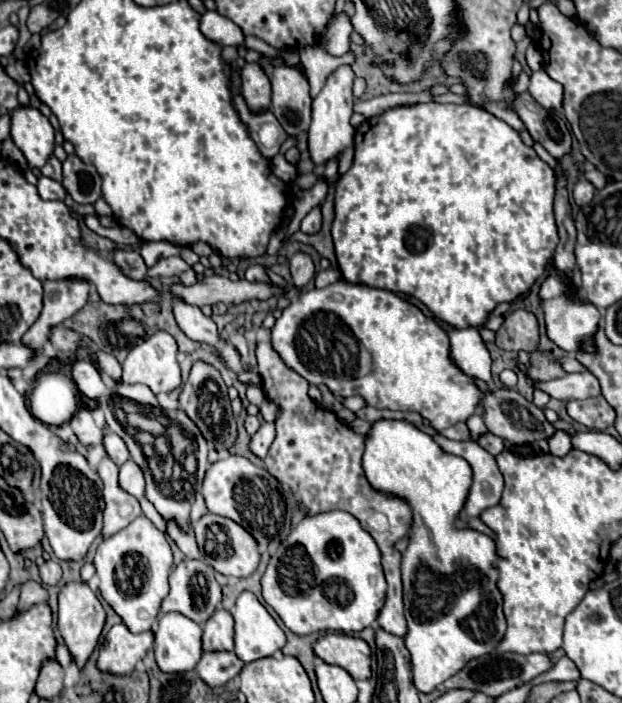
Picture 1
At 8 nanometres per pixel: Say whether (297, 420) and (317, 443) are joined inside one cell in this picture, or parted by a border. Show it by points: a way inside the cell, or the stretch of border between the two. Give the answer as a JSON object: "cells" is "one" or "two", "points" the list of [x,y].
{"cells":"one","points":[[305,433]]}

